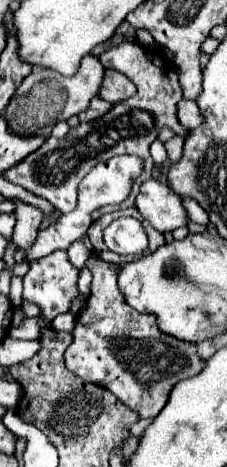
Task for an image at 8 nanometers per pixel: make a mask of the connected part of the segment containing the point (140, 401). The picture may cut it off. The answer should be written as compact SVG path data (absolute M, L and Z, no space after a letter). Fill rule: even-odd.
M93 254L87 266L93 272L91 296L85 310L77 316L79 326L73 332L73 344L65 352L65 364L79 378L111 390L141 418L155 418L163 410L171 388L179 380L191 378L203 370L203 362L197 358L197 346L159 334L153 316L139 314L125 302L117 286L117 264L105 262Z

